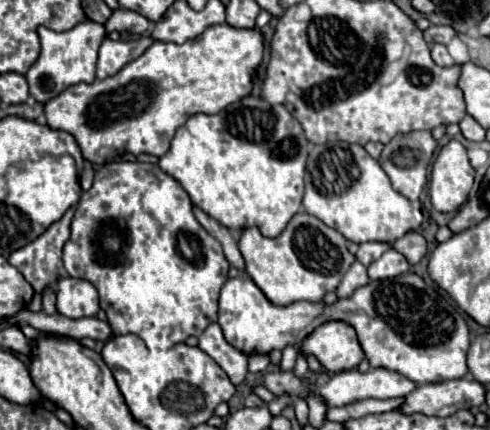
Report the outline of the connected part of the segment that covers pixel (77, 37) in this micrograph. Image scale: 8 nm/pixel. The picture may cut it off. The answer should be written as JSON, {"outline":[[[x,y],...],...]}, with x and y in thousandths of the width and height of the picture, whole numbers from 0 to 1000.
{"outline":[[[176,44],[127,77],[114,77],[86,58],[86,63],[78,63],[78,81],[82,81],[86,119],[82,119],[78,142],[53,170],[61,221],[73,235],[94,240],[94,235],[118,226],[127,212],[135,212],[147,198],[188,193],[196,184],[196,128],[200,128],[208,95],[216,91],[216,67],[208,53]]]}

